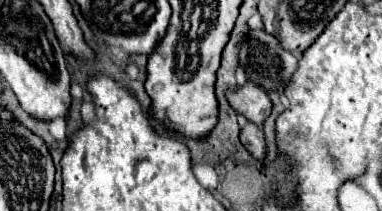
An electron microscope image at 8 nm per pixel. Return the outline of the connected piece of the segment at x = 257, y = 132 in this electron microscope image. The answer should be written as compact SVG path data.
M246 124L240 132L240 140L246 146L246 150L258 160L264 162L266 160L266 136L262 132L260 126L256 124Z

